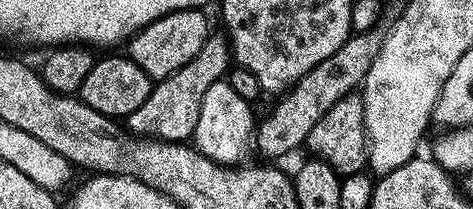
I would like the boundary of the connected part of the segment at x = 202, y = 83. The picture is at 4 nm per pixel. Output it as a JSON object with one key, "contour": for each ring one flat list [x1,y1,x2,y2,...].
{"contour":[[208,35,205,46,197,50,197,58,193,62,185,62,181,70,177,70,169,78,158,81,152,87,149,98,144,104,137,106,133,114,125,118,125,128,132,137,150,138,152,140,169,140,172,142,190,141,190,136,200,131,201,104,205,92,218,80,226,77,233,64,233,49,226,35]]}

